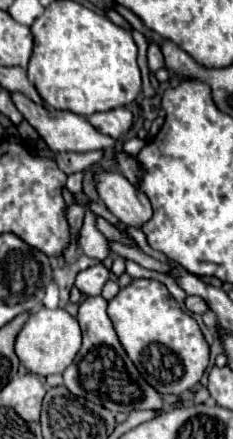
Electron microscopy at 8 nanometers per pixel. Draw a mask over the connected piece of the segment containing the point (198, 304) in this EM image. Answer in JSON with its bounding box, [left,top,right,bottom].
[186,296,208,314]

